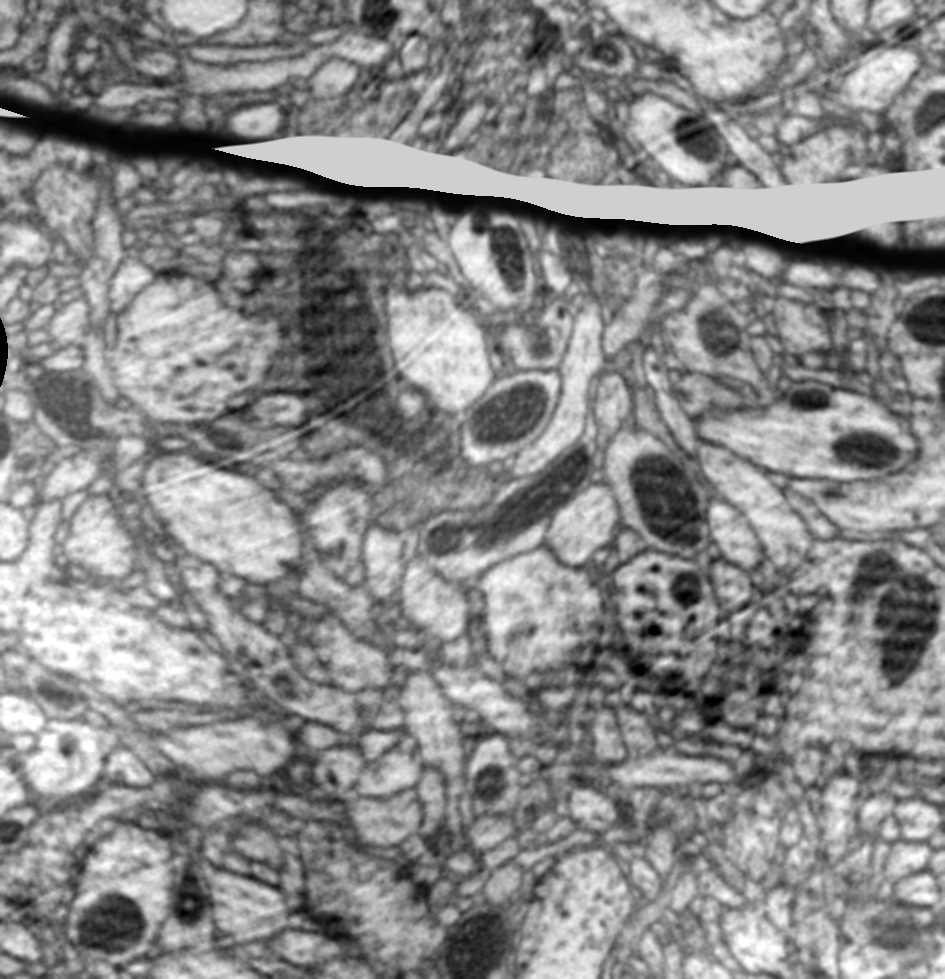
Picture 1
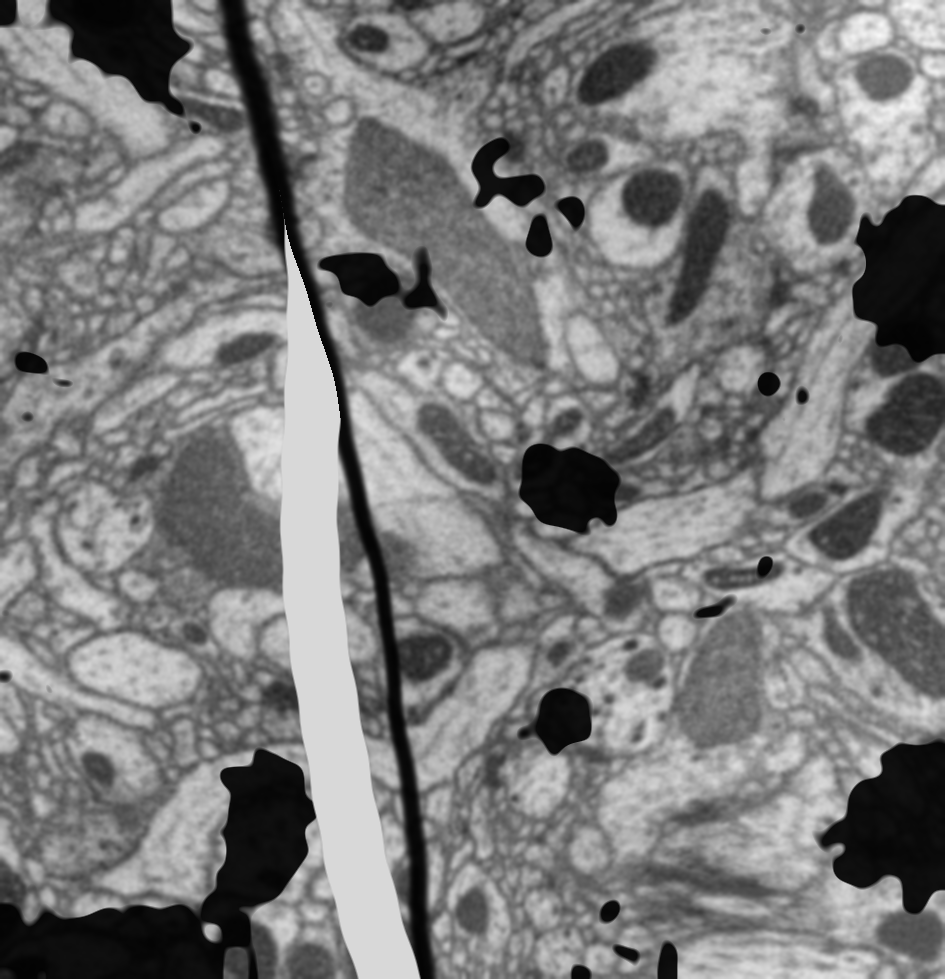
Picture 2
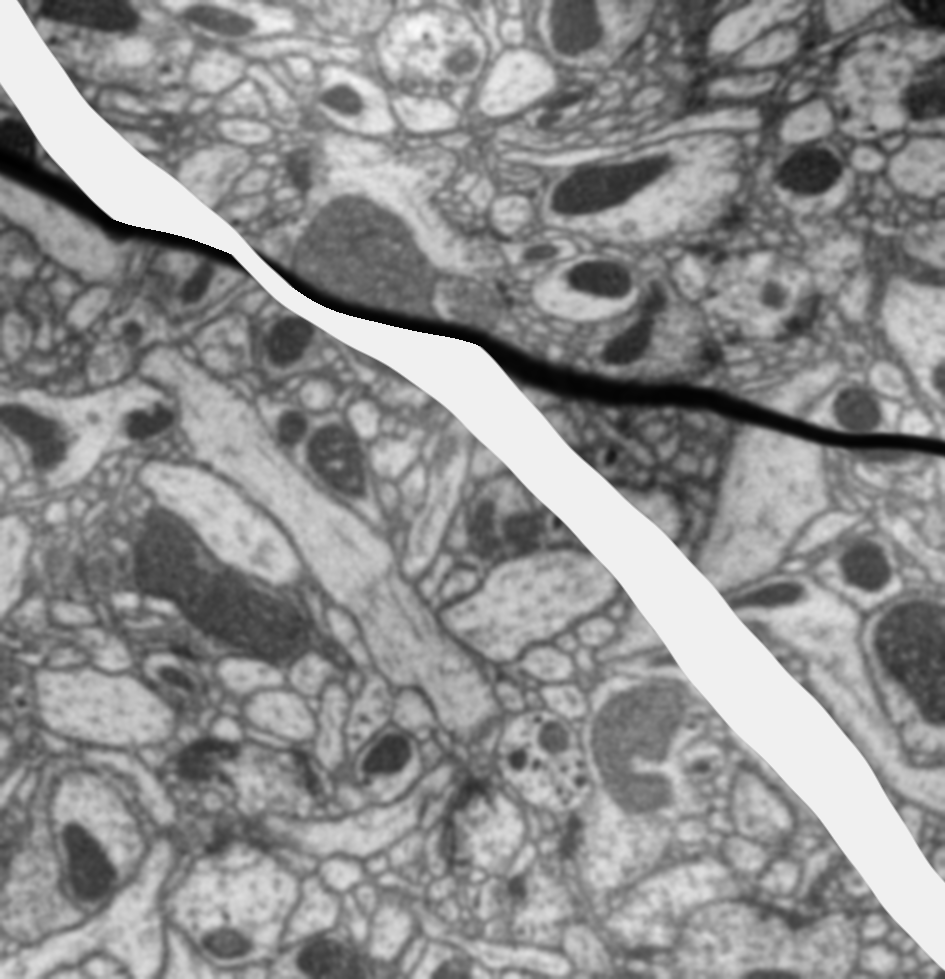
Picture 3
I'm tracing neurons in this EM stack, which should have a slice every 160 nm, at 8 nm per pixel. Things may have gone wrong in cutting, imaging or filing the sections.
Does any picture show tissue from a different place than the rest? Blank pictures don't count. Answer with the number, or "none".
none

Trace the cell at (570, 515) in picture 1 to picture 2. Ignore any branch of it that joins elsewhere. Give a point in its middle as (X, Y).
(435, 751)

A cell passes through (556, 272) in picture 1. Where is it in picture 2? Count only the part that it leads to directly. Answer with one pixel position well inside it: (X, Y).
(498, 426)

